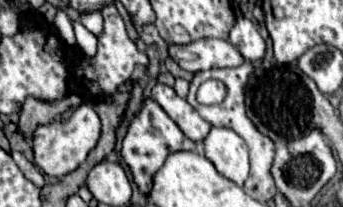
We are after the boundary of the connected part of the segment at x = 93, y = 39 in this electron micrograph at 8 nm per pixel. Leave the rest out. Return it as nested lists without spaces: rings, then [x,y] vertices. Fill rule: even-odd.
[[[71,21],[78,48],[84,55],[94,56],[97,50],[97,37],[90,33],[80,22]]]

